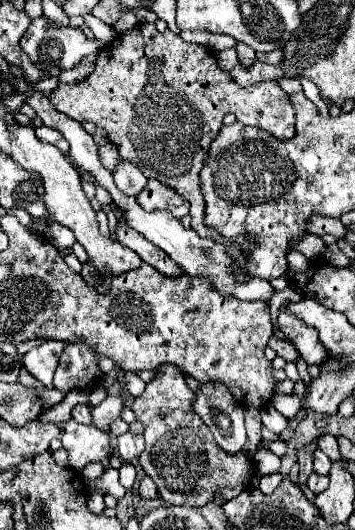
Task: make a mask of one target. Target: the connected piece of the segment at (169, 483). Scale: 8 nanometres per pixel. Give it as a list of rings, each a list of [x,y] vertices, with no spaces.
[[[162,365],[158,369],[158,377],[152,383],[148,383],[144,393],[140,397],[136,397],[132,403],[132,411],[134,411],[136,419],[142,421],[142,425],[144,425],[144,439],[146,439],[146,449],[140,455],[140,465],[146,471],[146,475],[154,479],[154,483],[158,487],[158,495],[172,505],[200,507],[200,505],[212,501],[212,497],[216,495],[218,489],[222,489],[230,501],[232,497],[236,497],[240,491],[244,491],[248,487],[252,473],[254,473],[252,461],[244,453],[236,453],[236,455],[224,453],[214,443],[212,433],[208,431],[206,423],[192,409],[192,403],[194,403],[194,391],[184,383],[180,369],[174,365]]]

